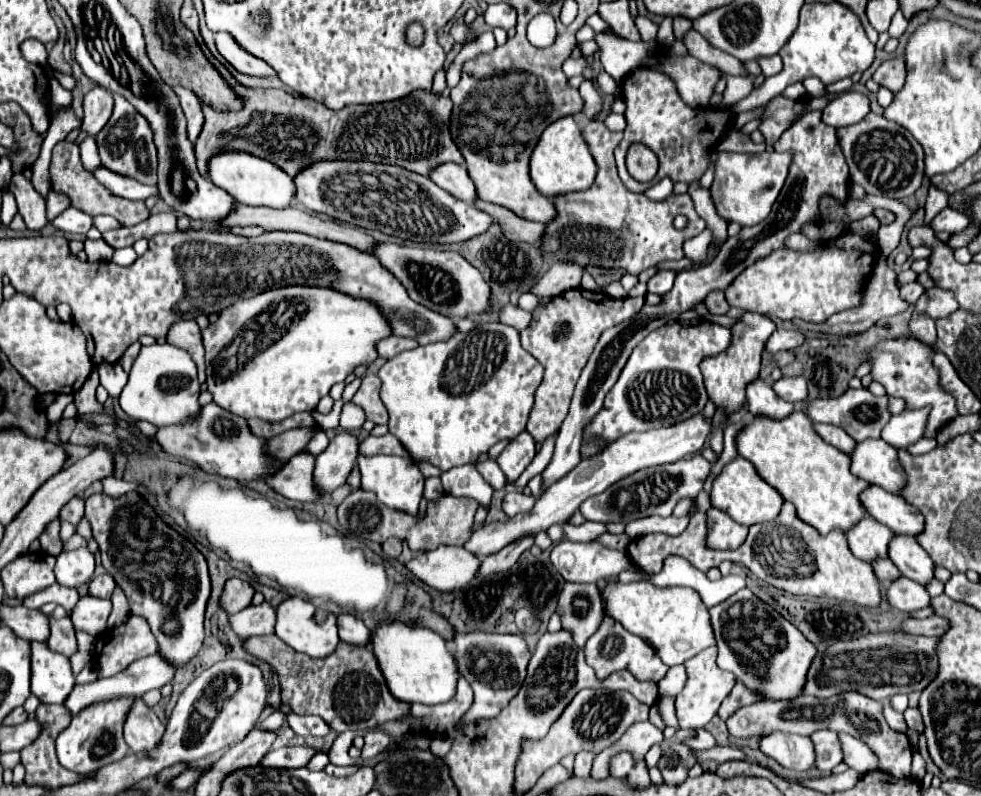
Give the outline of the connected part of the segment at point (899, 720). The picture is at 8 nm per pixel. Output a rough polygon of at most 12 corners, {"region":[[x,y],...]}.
{"region":[[888,701],[884,715],[894,731],[906,731],[906,721],[902,713],[896,713]]}

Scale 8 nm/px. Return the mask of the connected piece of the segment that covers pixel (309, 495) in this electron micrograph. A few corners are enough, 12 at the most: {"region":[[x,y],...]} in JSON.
{"region":[[300,451],[266,483],[302,503],[322,501],[314,489],[314,455]]}

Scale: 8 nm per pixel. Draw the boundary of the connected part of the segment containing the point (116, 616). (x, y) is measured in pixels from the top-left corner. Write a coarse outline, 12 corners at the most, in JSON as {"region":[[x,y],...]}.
{"region":[[120,587],[112,593],[108,627],[124,623],[130,615],[128,599]]}

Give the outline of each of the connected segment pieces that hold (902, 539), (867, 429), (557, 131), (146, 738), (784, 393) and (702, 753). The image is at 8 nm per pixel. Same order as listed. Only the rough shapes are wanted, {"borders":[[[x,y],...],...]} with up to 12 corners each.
{"borders":[[[896,535],[888,549],[904,577],[926,585],[934,561],[908,535]],[[848,389],[806,405],[816,423],[858,443],[880,439],[892,417],[888,395]],[[572,117],[546,127],[530,177],[548,199],[586,191],[596,163]],[[136,699],[124,725],[134,753],[150,753],[164,729],[156,713]],[[782,377],[772,385],[774,393],[790,403],[808,395],[800,377]],[[712,747],[694,750],[698,763],[746,759],[738,747]]]}

